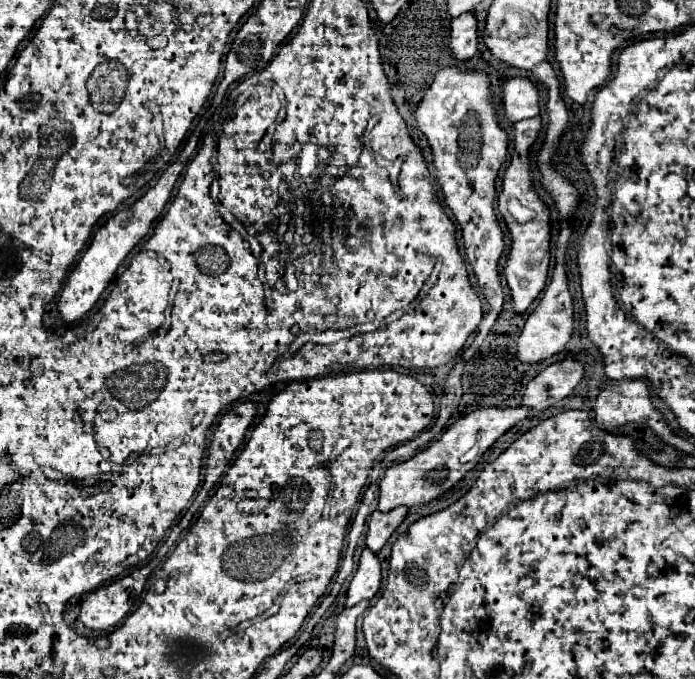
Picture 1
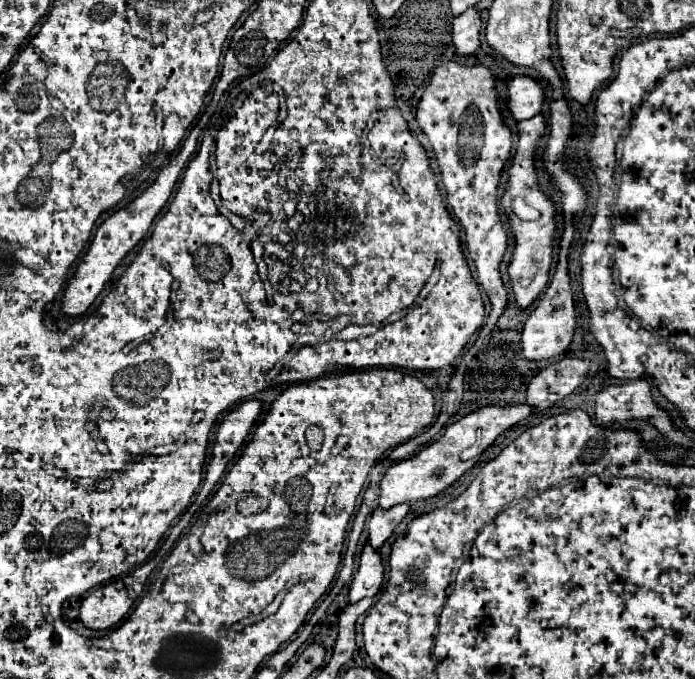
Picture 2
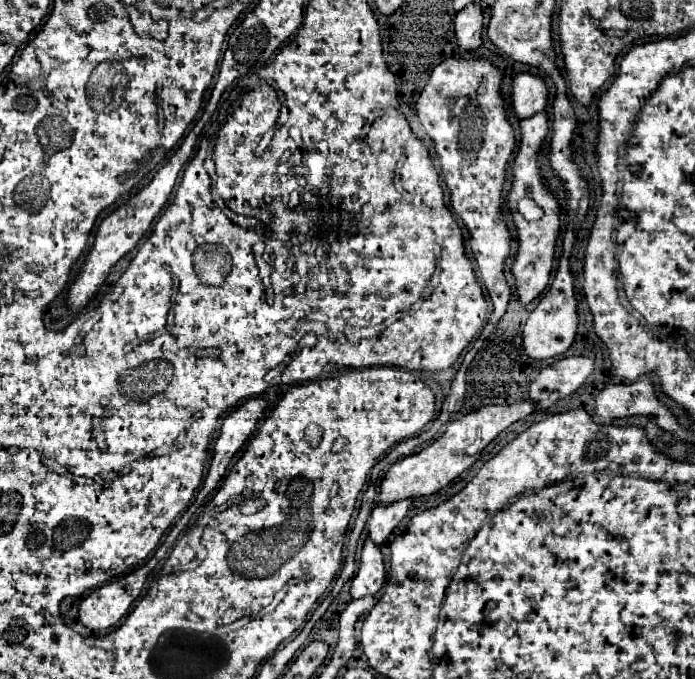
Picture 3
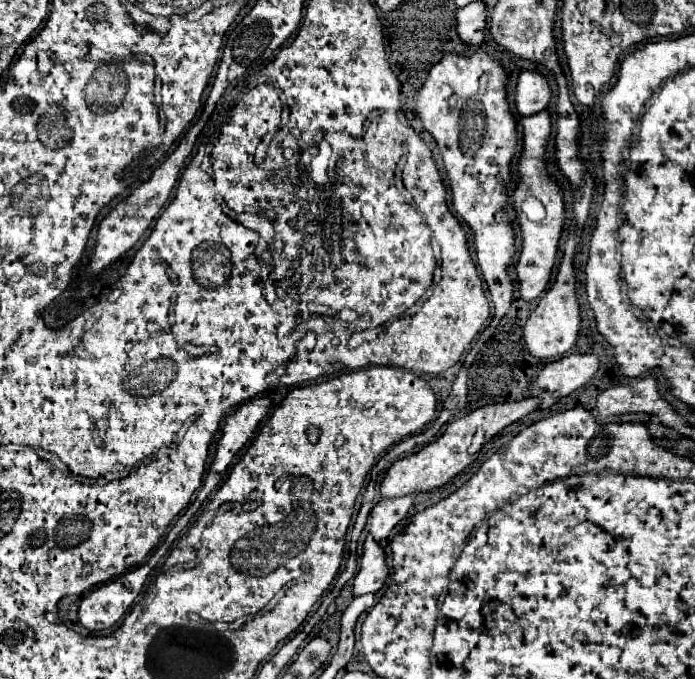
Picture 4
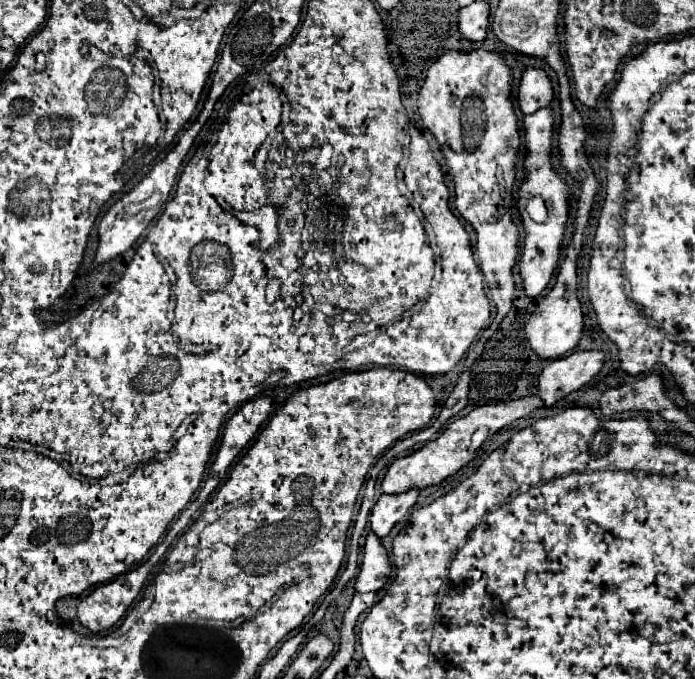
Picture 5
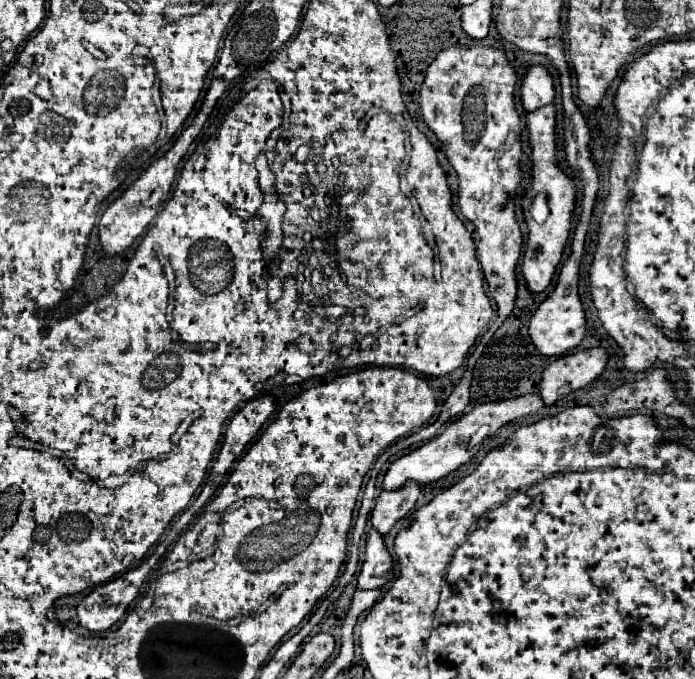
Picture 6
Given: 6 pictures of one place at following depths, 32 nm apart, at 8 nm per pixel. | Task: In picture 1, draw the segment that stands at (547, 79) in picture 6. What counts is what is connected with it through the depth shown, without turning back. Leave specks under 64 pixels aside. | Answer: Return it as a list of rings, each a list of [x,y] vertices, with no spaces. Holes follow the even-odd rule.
[[[510,78],[502,86],[504,112],[508,120],[518,122],[540,114],[540,90],[528,78]]]

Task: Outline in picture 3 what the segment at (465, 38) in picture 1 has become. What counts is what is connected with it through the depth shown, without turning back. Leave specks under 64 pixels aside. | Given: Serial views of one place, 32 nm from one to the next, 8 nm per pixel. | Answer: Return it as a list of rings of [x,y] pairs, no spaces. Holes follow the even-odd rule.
[[[468,4],[454,18],[456,38],[460,48],[474,50],[482,44],[482,26],[484,26],[484,10],[480,4]]]

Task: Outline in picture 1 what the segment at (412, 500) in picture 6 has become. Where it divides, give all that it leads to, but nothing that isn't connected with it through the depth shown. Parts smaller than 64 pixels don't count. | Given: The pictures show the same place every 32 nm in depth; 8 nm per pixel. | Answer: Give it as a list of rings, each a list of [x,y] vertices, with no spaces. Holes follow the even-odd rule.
[[[398,506],[390,512],[372,512],[368,520],[368,536],[366,536],[366,546],[372,548],[372,552],[380,552],[380,548],[386,544],[386,540],[392,536],[392,532],[398,528],[398,524],[404,520],[408,508]]]

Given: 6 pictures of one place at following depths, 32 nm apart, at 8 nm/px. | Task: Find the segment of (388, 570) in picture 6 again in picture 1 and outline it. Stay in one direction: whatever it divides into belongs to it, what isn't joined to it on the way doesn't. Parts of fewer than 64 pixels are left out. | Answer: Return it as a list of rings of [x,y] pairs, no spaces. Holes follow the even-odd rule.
[[[364,548],[362,556],[360,556],[358,570],[356,570],[356,574],[350,582],[350,588],[348,588],[346,606],[354,606],[364,598],[372,600],[376,596],[376,592],[380,590],[380,584],[382,584],[380,560],[370,548]]]

